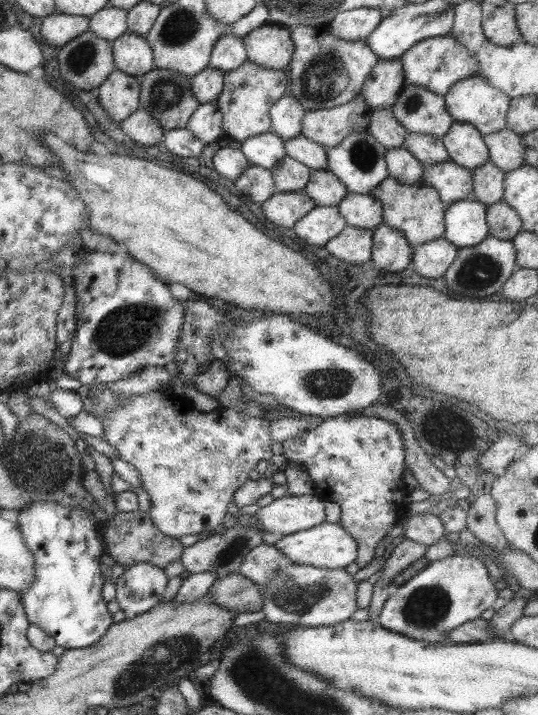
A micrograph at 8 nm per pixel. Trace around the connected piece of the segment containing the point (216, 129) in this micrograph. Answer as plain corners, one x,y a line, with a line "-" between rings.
213,102
201,104
189,117
186,129
202,143
211,144
223,136
222,114

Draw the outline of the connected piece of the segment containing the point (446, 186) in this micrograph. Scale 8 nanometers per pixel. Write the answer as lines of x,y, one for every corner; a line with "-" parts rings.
451,160
426,165
423,169
419,184
433,188
445,209
470,197
473,186
470,169
457,166

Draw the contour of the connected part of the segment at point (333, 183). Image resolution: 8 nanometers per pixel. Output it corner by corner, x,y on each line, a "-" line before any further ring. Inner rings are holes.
325,169
311,170
303,191
315,207
335,207
348,193
339,179

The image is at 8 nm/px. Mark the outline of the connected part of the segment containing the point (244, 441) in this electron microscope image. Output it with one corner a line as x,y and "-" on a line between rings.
163,388
136,395
118,395
114,405
104,412
101,422
102,439
115,448
121,460
137,470
140,487
149,495
147,513
151,522
159,532
175,539
186,534
197,535
203,530
211,532
219,526
233,494
248,480
247,474
254,470
259,460
269,459
272,455
267,419
220,406
202,413
188,404
183,396

